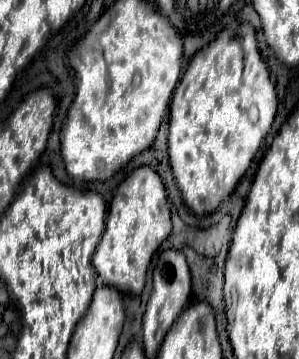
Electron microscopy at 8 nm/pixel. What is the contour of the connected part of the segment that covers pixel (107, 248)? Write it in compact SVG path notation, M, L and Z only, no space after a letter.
M152 167L134 169L114 193L114 199L108 209L106 231L92 257L98 277L102 277L108 287L114 287L122 293L140 295L146 283L148 265L160 243L170 235L170 231L172 221L162 179Z

